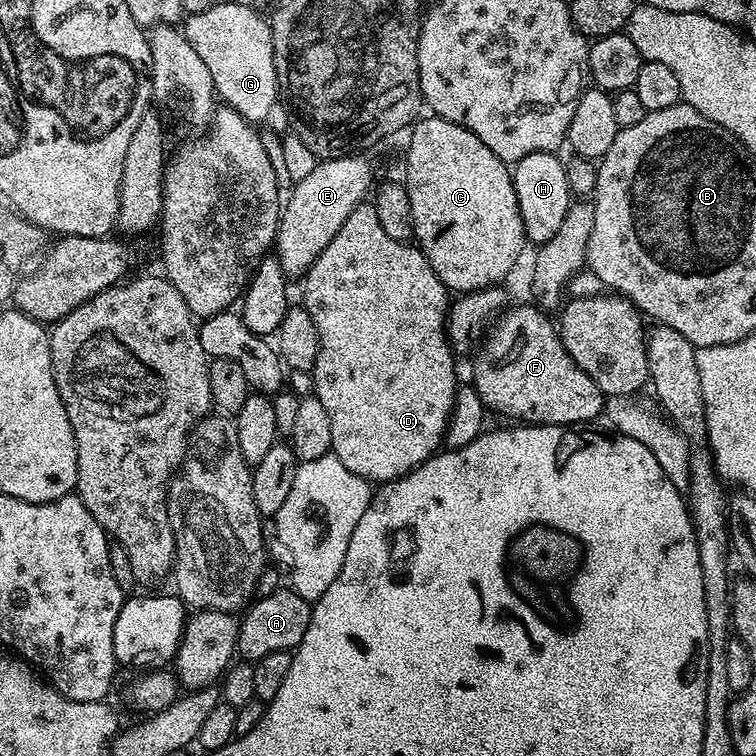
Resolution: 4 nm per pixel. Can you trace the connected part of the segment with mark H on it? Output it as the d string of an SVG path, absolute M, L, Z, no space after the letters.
M556 152L526 154L526 158L519 160L511 169L514 194L518 194L518 210L524 223L524 234L536 246L554 238L554 233L562 226L562 218L566 218L568 205L574 200L571 190L566 186L565 161L558 157Z

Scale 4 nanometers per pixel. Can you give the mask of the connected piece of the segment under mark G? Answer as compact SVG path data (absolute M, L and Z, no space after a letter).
M214 2L206 10L191 13L183 21L182 31L206 70L210 70L216 95L227 107L250 122L264 120L271 114L276 100L278 104L280 83L276 77L272 25L265 17L263 20L244 4Z

